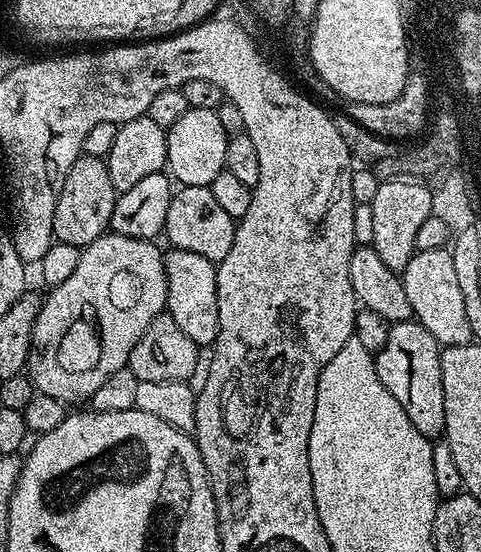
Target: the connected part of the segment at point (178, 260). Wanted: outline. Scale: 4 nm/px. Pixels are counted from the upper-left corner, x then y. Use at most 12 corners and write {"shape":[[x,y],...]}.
{"shape":[[164,253],[167,314],[198,346],[219,334],[217,264]]}

